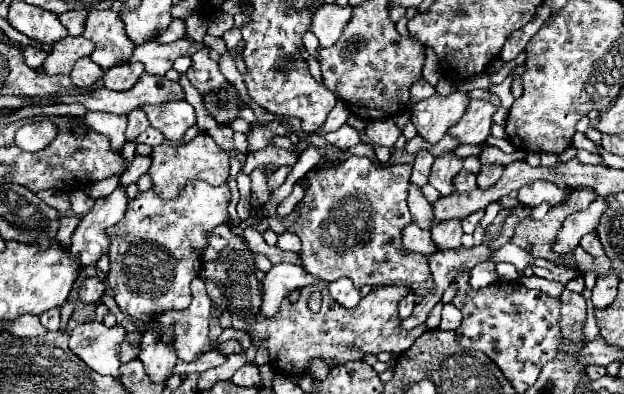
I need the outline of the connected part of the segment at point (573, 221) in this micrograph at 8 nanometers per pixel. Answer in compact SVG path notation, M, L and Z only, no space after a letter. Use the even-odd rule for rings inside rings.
M597 198L587 210L575 212L569 218L565 218L565 222L563 222L563 226L561 226L561 230L559 230L557 238L555 238L553 250L557 250L557 254L569 254L571 250L575 250L579 240L585 234L595 230L603 210L607 210L605 198Z

